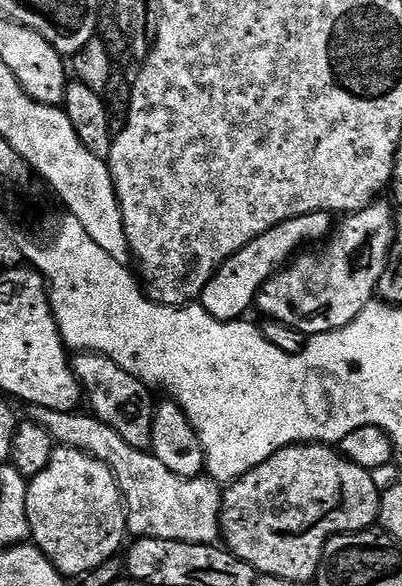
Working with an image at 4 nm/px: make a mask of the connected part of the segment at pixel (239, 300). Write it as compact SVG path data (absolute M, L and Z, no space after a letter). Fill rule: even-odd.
M307 213L278 223L270 231L258 235L258 239L254 239L246 247L242 247L242 251L235 253L226 264L217 269L210 283L206 283L198 299L199 304L203 305L205 311L214 315L214 319L219 321L241 320L247 314L244 312L255 306L256 297L260 294L264 284L272 278L273 273L289 264L294 254L307 246L304 245L307 241L323 242L331 234L333 228L334 217L331 213Z

